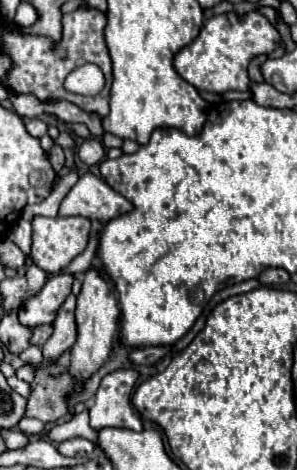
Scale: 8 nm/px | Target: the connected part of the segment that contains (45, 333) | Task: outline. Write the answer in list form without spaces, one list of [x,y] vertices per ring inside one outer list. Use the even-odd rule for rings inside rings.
[[[45,324],[45,326],[37,326],[37,328],[33,330],[33,336],[31,336],[31,344],[33,344],[33,346],[43,346],[43,344],[47,342],[47,338],[51,336],[51,330],[53,330],[53,326],[51,326],[51,324]]]

